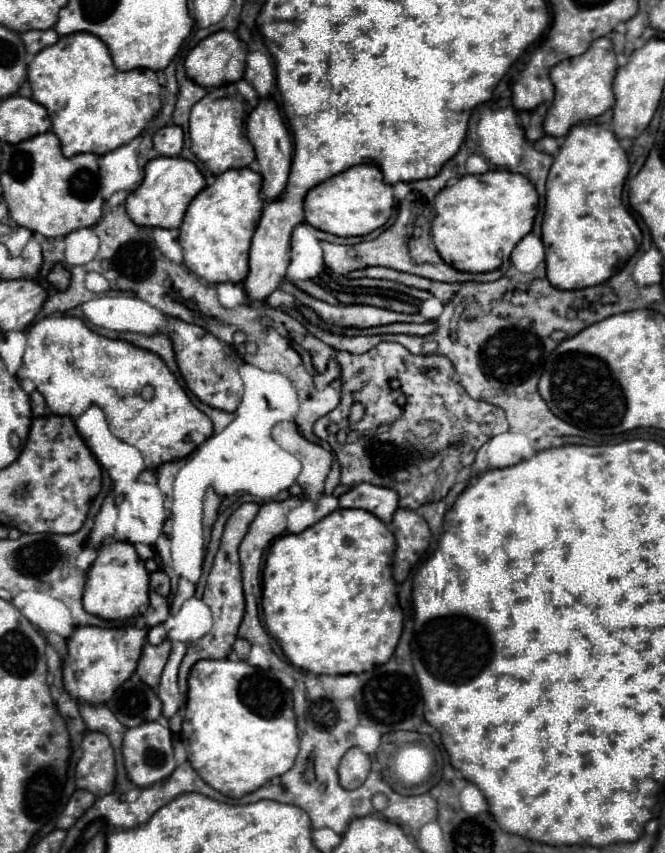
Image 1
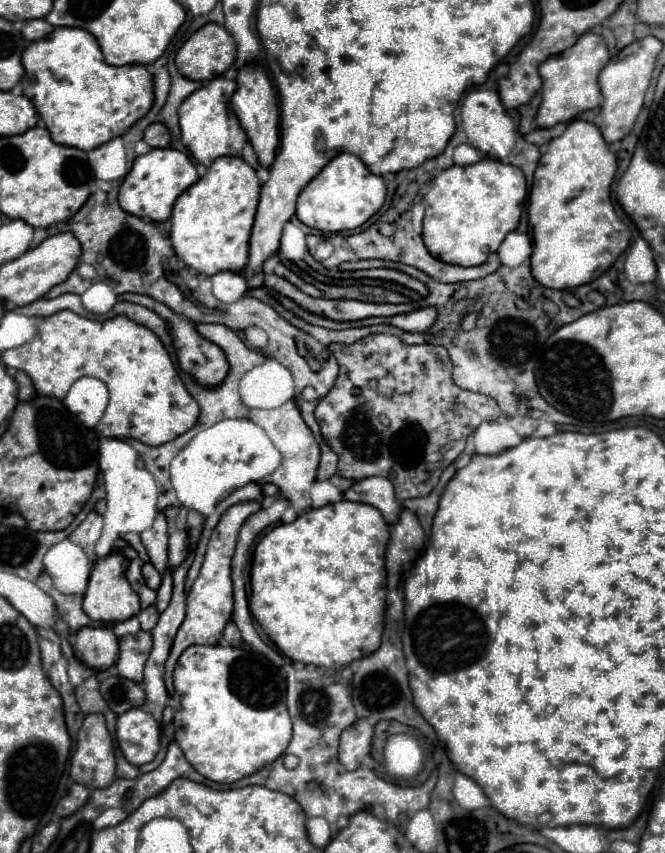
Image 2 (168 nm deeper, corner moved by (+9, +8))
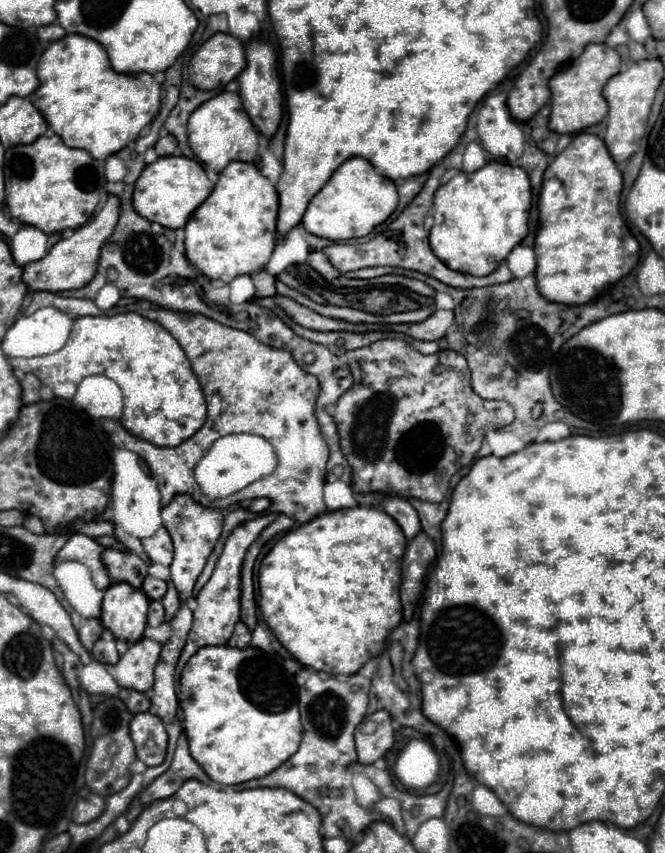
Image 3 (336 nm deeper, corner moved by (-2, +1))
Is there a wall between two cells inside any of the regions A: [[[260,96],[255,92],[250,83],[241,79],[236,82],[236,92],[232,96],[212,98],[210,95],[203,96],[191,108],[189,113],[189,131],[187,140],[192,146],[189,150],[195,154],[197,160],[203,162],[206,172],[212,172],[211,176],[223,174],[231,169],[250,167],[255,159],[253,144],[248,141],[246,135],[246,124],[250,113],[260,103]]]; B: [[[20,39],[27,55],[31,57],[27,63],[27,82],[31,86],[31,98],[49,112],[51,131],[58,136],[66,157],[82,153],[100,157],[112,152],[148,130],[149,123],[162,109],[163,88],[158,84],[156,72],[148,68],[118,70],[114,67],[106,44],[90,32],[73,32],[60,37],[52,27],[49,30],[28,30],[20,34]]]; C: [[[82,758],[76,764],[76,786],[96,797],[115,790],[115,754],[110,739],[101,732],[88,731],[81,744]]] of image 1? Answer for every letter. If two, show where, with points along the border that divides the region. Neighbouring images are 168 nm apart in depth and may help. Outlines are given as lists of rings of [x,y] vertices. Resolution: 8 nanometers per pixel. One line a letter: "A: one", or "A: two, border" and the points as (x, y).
A: one
B: two, border (61, 37), (51, 45), (30, 56)
C: one

